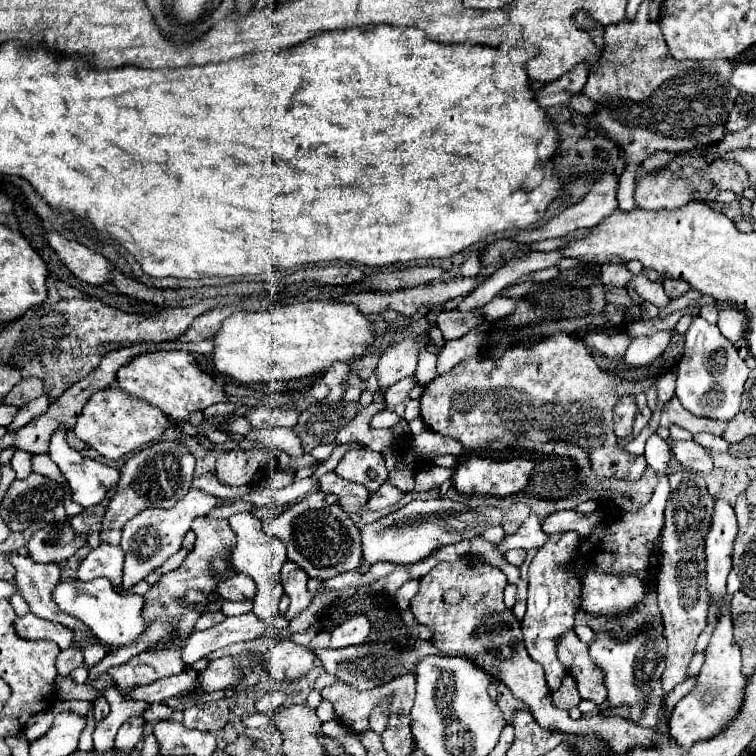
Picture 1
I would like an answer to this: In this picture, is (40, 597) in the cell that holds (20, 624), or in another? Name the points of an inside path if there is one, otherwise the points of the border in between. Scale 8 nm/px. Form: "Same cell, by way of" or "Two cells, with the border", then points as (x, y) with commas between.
Two cells, with the border (30, 612), (46, 620), (70, 627), (70, 630), (74, 631), (75, 641), (78, 646)

